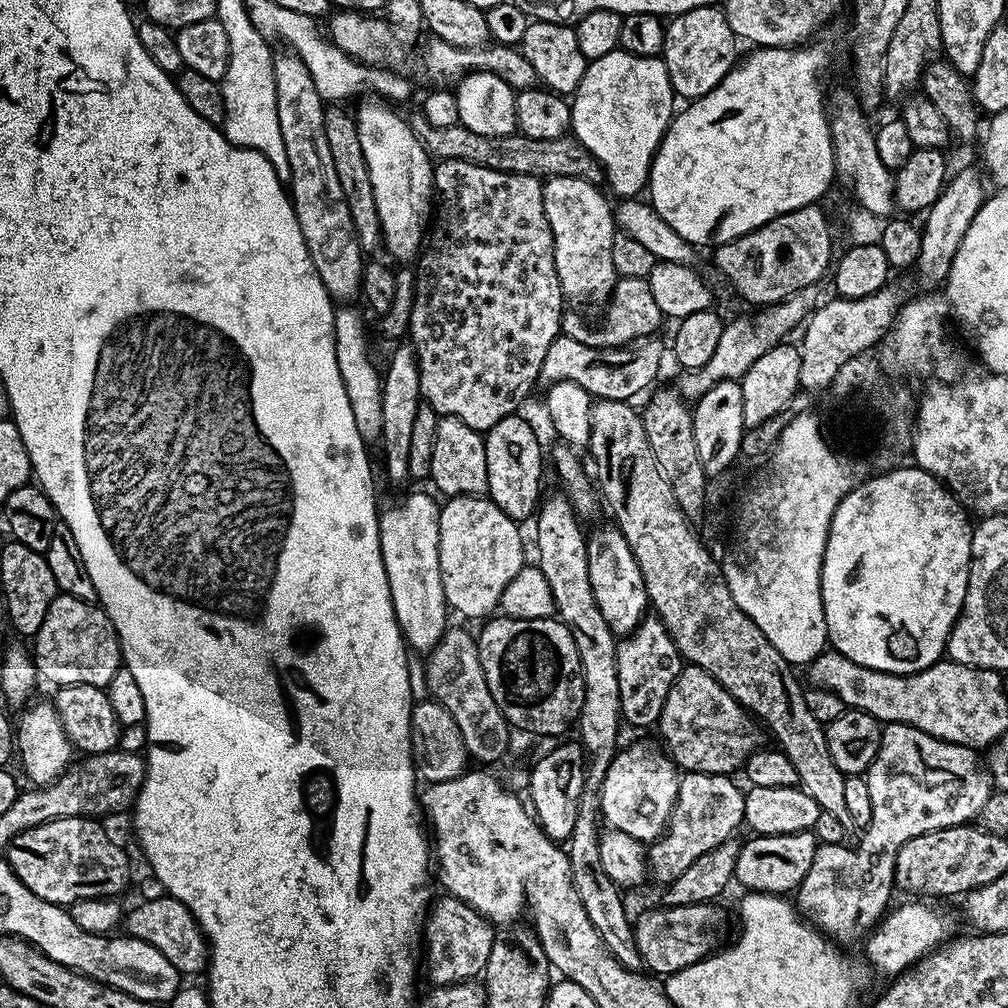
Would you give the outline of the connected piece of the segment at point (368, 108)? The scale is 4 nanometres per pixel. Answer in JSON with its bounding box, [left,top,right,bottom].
[354,98,434,261]

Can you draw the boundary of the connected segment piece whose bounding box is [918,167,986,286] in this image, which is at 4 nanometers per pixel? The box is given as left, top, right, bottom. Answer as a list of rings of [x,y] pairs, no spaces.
[[[964,168],[953,180],[951,177],[940,191],[939,198],[928,207],[923,217],[925,220],[924,224],[922,223],[922,250],[918,273],[920,272],[921,278],[928,284],[936,283],[936,286],[940,286],[948,279],[948,271],[954,262],[954,254],[958,254],[958,246],[962,246],[962,238],[966,230],[970,230],[970,222],[974,222],[974,214],[978,214],[978,210],[984,205],[985,177],[981,169],[976,168]]]

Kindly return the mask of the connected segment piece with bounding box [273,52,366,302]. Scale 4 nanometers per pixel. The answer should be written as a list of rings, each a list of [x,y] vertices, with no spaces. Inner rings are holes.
[[[286,53],[273,57],[273,72],[280,134],[290,170],[290,199],[322,286],[337,301],[348,302],[352,295],[360,292],[366,256],[358,246],[349,206],[342,197],[342,186],[331,161],[325,132],[326,103],[318,94],[306,64],[295,53]]]

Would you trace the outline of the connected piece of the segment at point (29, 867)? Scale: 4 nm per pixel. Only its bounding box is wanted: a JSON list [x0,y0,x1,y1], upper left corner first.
[6,816,128,906]

